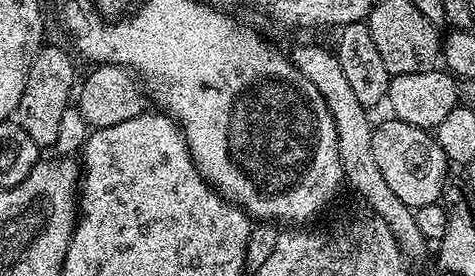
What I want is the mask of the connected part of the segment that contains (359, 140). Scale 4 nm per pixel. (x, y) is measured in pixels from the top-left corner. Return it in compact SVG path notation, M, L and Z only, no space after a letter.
M302 45L295 53L292 53L294 66L302 72L324 95L328 103L328 111L332 111L332 119L336 127L338 136L338 150L342 160L342 176L347 186L351 185L364 200L369 208L383 217L392 227L392 235L396 235L398 246L401 247L407 258L422 257L428 248L426 237L416 227L414 210L408 208L404 203L400 203L397 195L388 188L388 183L384 183L384 175L380 175L380 167L376 167L376 158L372 155L372 121L366 118L367 106L356 99L356 91L352 91L348 84L348 78L344 76L344 71L340 71L340 63L333 52L321 49L318 45Z

